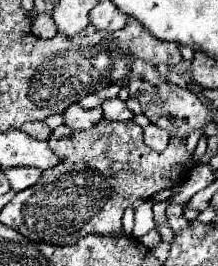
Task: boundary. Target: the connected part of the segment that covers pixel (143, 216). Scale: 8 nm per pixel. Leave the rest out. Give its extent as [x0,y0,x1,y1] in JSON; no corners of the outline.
[132,201,156,239]

